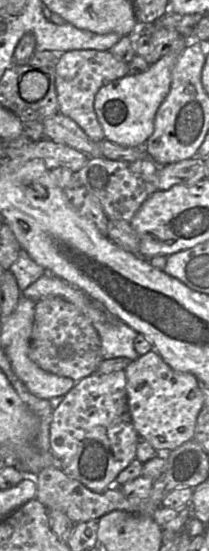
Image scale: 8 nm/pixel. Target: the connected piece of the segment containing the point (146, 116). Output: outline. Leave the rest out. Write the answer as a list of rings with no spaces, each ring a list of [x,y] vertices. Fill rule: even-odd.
[[[178,36],[169,52],[146,72],[127,74],[102,86],[94,100],[94,110],[103,129],[105,139],[127,147],[144,147],[154,131],[156,112],[170,91],[173,68],[188,46],[185,36]]]

